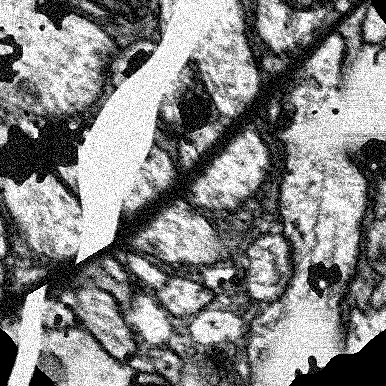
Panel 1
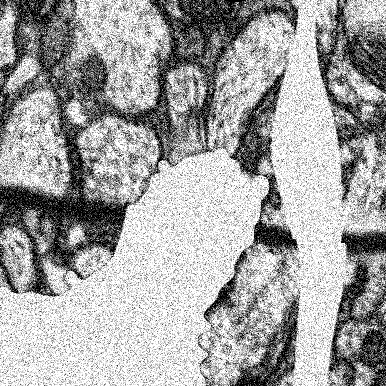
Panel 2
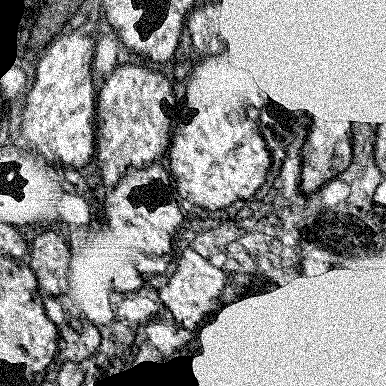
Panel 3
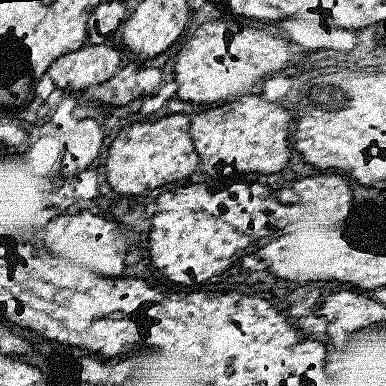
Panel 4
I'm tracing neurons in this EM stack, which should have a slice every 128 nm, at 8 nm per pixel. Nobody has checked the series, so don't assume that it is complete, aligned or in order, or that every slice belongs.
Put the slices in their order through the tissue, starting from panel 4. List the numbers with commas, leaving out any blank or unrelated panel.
4, 2, 1, 3

